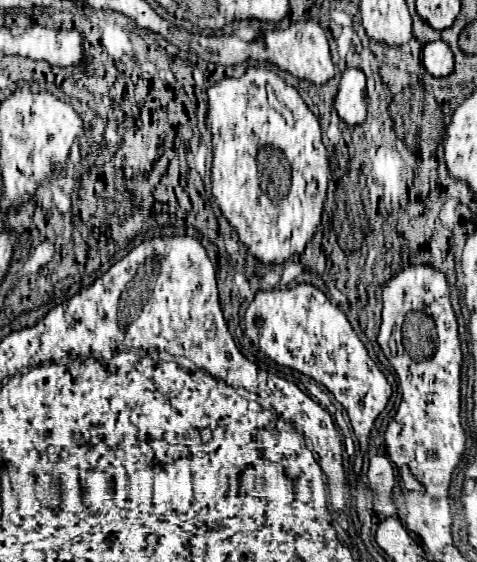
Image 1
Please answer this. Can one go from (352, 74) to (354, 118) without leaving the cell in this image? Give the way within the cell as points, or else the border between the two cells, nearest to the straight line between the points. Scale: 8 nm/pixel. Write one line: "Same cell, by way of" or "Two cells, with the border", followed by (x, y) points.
Same cell, by way of (353, 96)

